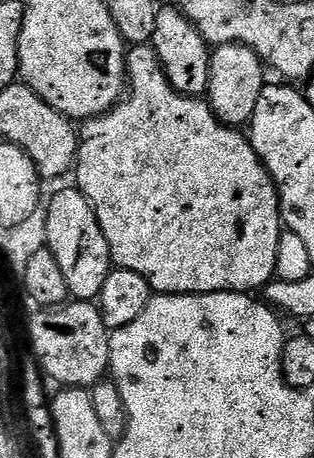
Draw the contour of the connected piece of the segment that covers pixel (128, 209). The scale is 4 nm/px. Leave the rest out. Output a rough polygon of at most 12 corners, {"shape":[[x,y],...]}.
{"shape":[[150,43],[81,124],[111,264],[160,295],[261,292],[278,191]]}

